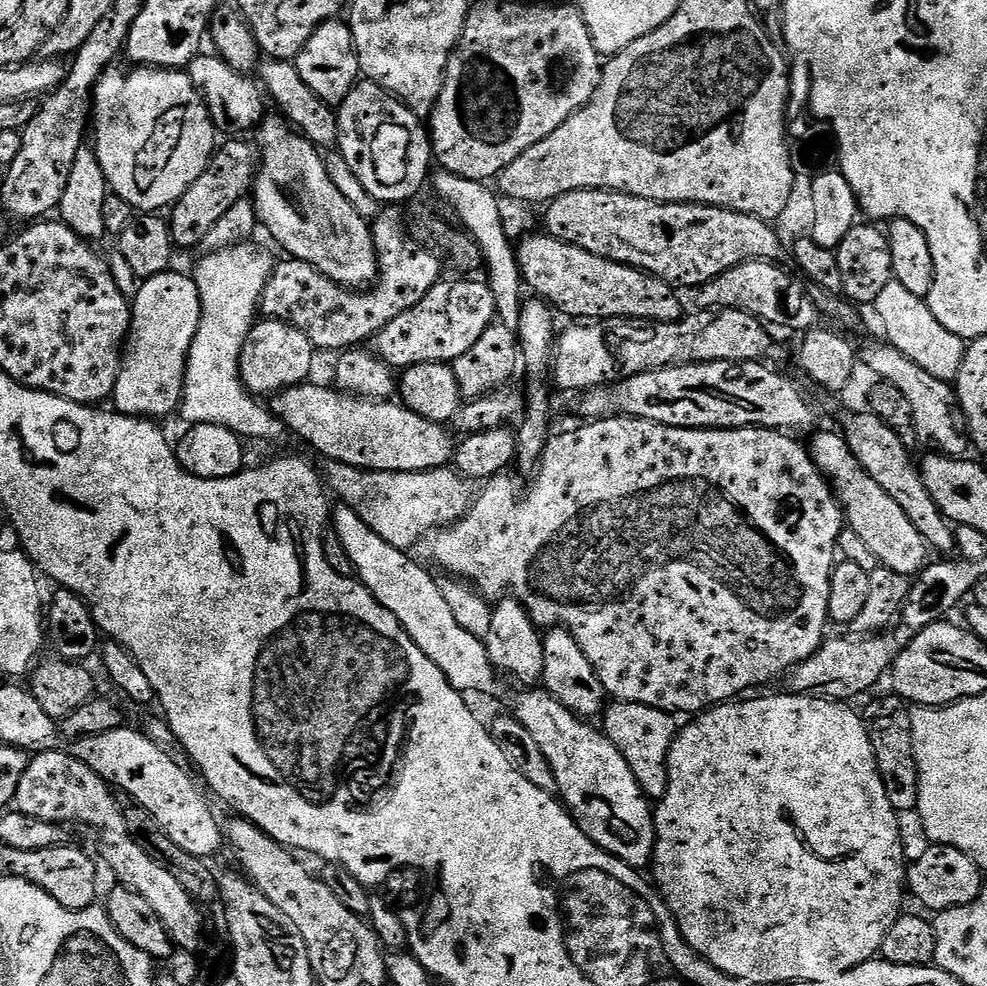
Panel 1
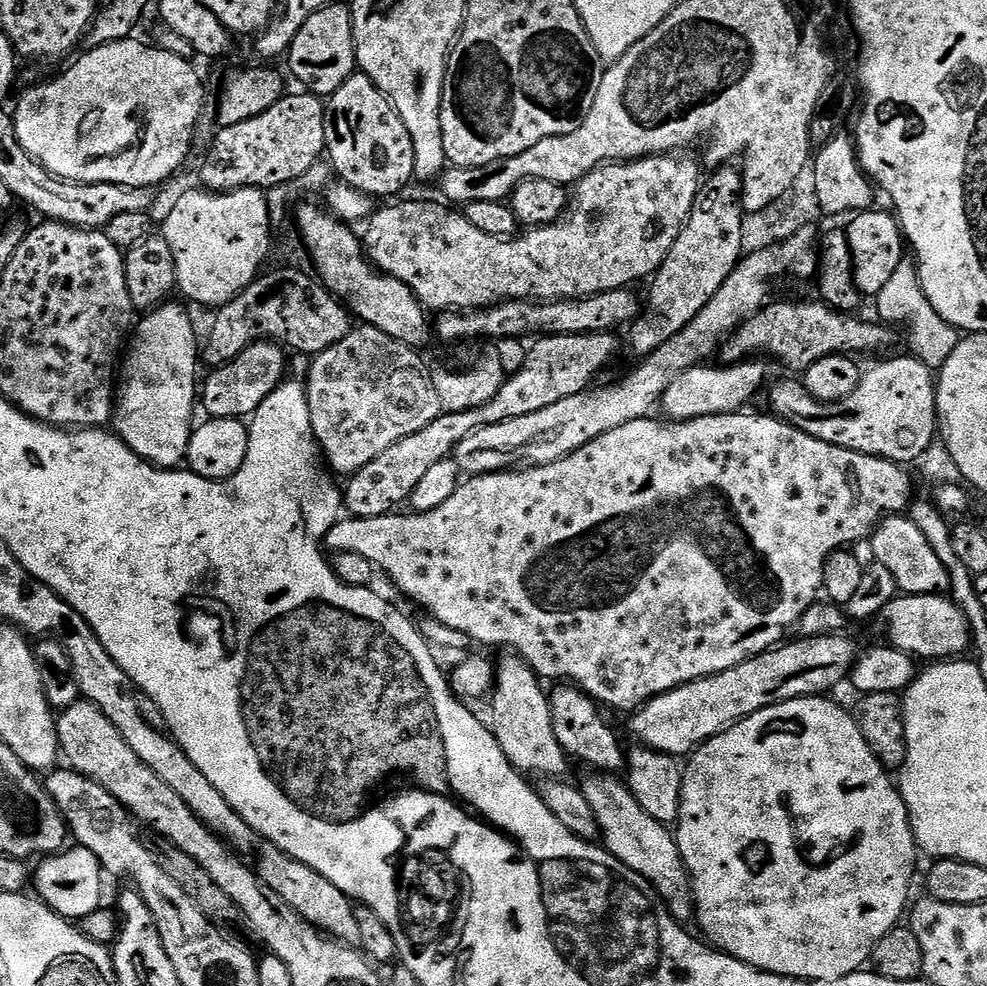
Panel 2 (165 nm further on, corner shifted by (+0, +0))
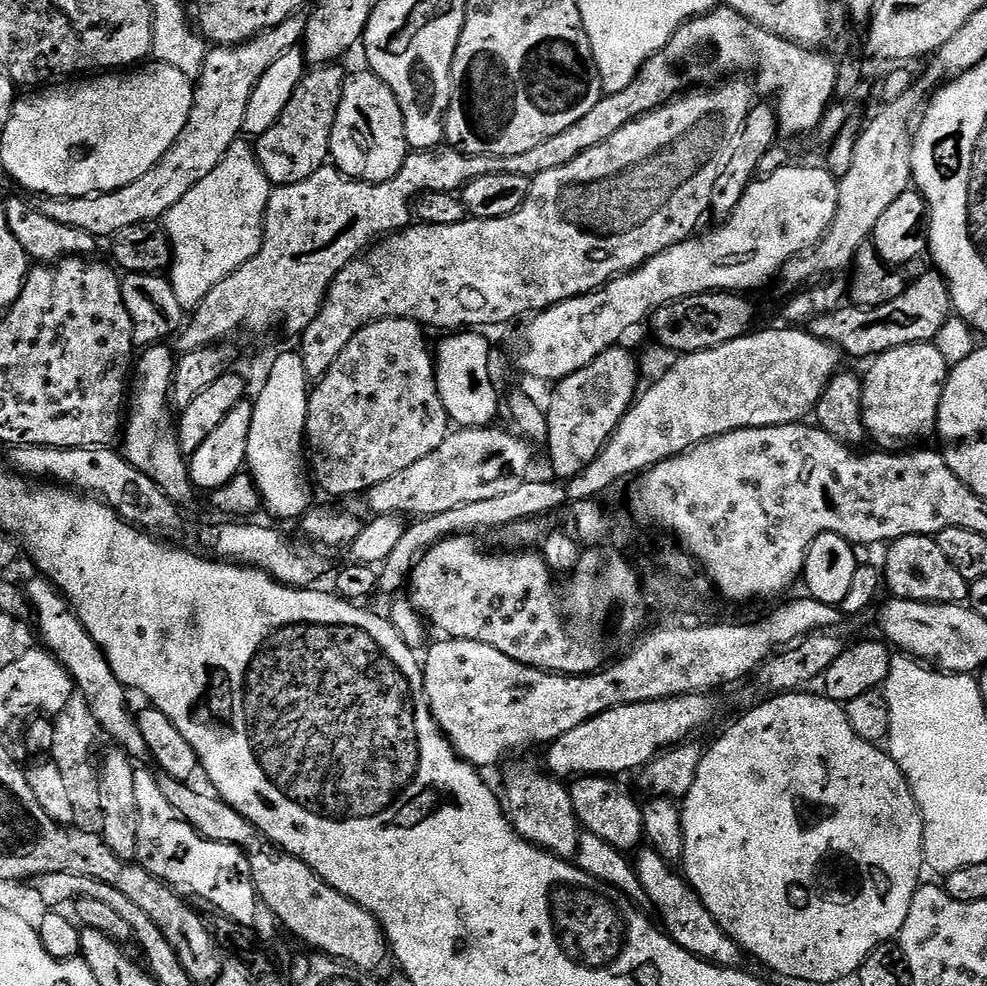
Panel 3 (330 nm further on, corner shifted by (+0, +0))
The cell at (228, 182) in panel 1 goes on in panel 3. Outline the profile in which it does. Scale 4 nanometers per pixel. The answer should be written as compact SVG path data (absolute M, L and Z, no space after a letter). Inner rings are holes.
M339 63L316 66L305 71L292 101L282 110L282 118L255 141L256 158L273 185L293 184L310 178L330 160L330 138L334 118L342 102L346 72Z

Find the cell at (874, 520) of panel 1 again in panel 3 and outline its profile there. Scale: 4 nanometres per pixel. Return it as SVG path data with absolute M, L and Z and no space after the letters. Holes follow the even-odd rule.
M907 536L906 538L898 538L897 540L891 541L887 545L888 557L885 558L884 564L882 563L882 580L888 588L893 597L898 600L926 600L929 602L935 602L937 604L964 604L968 598L968 589L970 587L969 581L962 578L962 574L958 574L958 570L954 570L954 566L950 566L950 561L946 559L946 554L942 554L942 550L938 550L935 539L931 536Z

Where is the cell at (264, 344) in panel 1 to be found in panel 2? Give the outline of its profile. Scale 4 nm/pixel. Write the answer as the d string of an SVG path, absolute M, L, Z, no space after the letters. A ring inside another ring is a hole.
M260 340L257 344L246 346L229 364L222 364L211 369L208 377L202 380L202 408L213 420L230 418L239 420L250 418L274 394L274 390L285 383L284 367L288 360L285 349L271 340Z

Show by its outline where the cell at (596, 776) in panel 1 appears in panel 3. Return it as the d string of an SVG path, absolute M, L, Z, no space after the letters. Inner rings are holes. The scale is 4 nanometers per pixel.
M655 850L641 851L640 857L635 857L634 867L638 878L644 887L644 893L657 908L660 916L659 921L667 932L668 937L682 950L702 958L719 968L740 968L743 960L746 960L746 953L732 941L714 922L714 914L706 910L706 906L700 901L700 896L688 883L687 879L679 871L676 872L671 863L665 860L664 856Z

